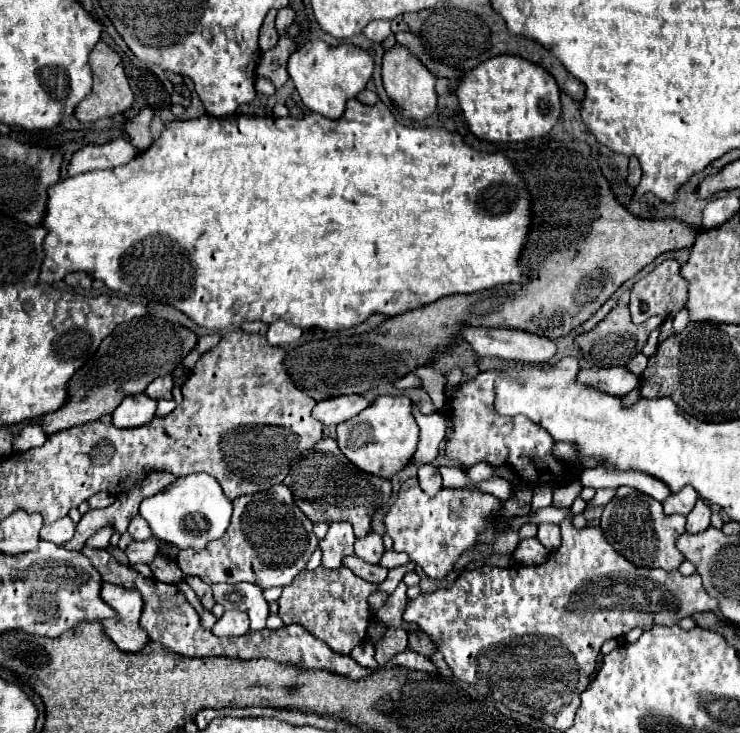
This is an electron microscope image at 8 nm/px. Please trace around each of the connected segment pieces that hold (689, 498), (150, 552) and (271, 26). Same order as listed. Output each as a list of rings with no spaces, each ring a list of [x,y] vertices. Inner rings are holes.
[[[685,487],[683,491],[679,491],[679,493],[671,493],[665,501],[663,501],[663,507],[665,507],[665,513],[667,515],[675,515],[675,513],[679,513],[679,515],[689,515],[691,513],[691,509],[695,507],[695,501],[697,501],[699,497],[697,497],[697,491],[695,489],[691,489],[691,487]]]
[[[151,537],[147,541],[133,541],[125,549],[125,555],[127,555],[131,565],[135,565],[135,563],[151,563],[155,553],[157,553],[157,539],[155,537]]]
[[[271,9],[265,17],[265,21],[263,21],[263,27],[261,27],[261,33],[259,33],[259,49],[261,51],[269,51],[279,41],[279,35],[277,35],[277,29],[275,29],[275,15],[277,15],[277,11]]]

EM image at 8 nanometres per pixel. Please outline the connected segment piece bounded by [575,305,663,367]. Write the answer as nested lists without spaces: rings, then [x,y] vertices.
[[[619,305],[615,307],[601,323],[597,323],[591,331],[583,333],[583,335],[577,335],[575,337],[575,343],[581,347],[583,351],[583,357],[587,363],[595,365],[595,367],[611,367],[611,365],[627,365],[645,345],[649,333],[661,325],[663,319],[661,317],[651,317],[647,319],[645,323],[641,325],[635,325],[631,321],[631,315],[629,315],[629,309],[625,305]]]

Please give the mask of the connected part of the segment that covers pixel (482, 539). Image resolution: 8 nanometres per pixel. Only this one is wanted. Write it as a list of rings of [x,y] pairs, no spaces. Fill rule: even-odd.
[[[411,477],[401,485],[395,505],[383,517],[383,525],[387,535],[393,539],[395,551],[407,553],[429,579],[441,581],[453,571],[465,551],[477,545],[493,545],[501,535],[505,535],[513,519],[499,519],[499,515],[495,515],[495,507],[499,507],[499,499],[495,495],[467,487],[443,487],[439,495],[429,497],[421,491],[417,477]],[[497,523],[501,529],[495,527]]]

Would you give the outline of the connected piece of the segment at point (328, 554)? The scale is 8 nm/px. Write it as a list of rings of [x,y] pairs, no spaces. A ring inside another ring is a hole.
[[[333,523],[325,535],[325,539],[319,543],[323,551],[323,567],[337,569],[341,565],[341,559],[353,553],[355,535],[349,523]]]

